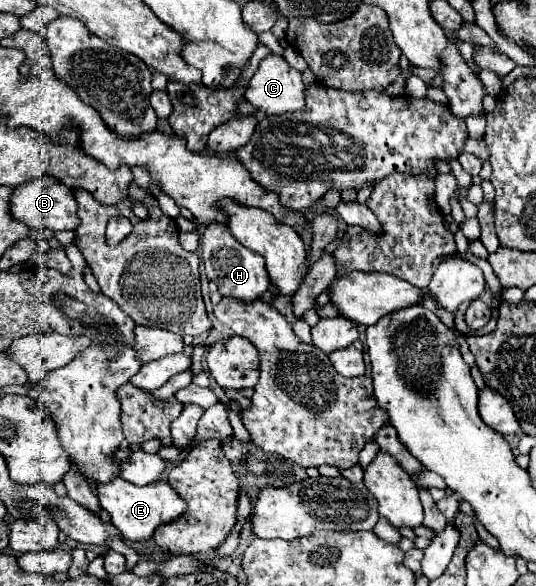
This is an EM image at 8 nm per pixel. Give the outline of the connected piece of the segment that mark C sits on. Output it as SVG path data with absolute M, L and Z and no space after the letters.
M270 54L268 58L264 58L256 70L256 74L252 76L252 80L248 82L246 88L246 100L258 108L262 114L266 116L276 116L276 114L284 114L284 112L294 112L294 110L302 110L306 100L304 100L304 90L306 86L302 84L302 74L294 68L288 66L288 62L282 56Z

